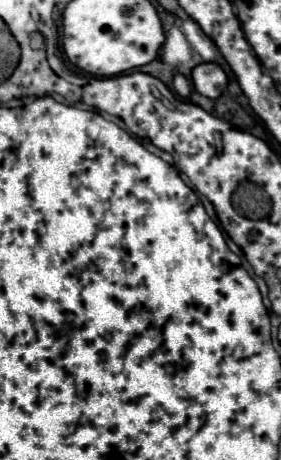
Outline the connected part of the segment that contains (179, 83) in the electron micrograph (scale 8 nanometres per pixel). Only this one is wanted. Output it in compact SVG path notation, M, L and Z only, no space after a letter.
M175 74L175 78L173 78L173 88L175 88L175 92L177 92L179 96L183 96L183 98L187 98L189 92L191 92L191 86L189 86L189 82L187 82L187 78L185 78L183 74Z

